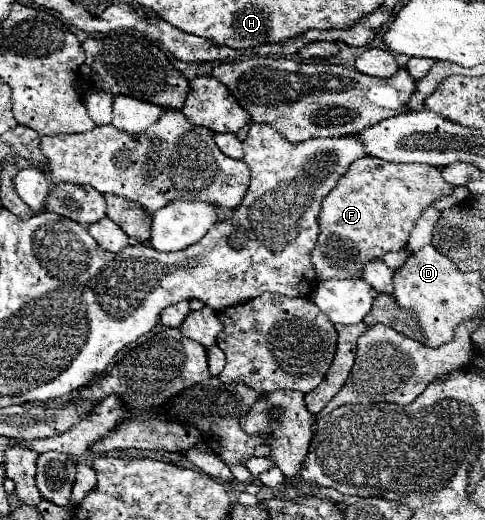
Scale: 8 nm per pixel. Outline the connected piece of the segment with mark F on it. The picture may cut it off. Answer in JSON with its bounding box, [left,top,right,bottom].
[312,156,452,282]

